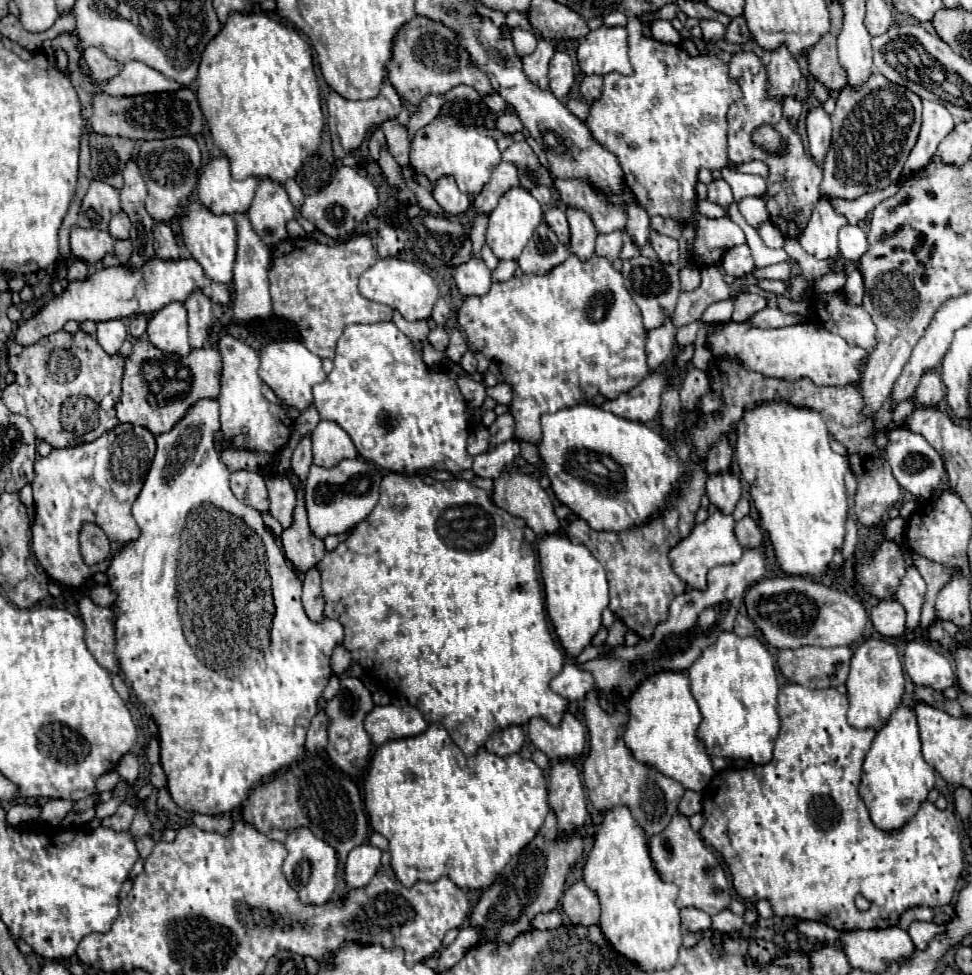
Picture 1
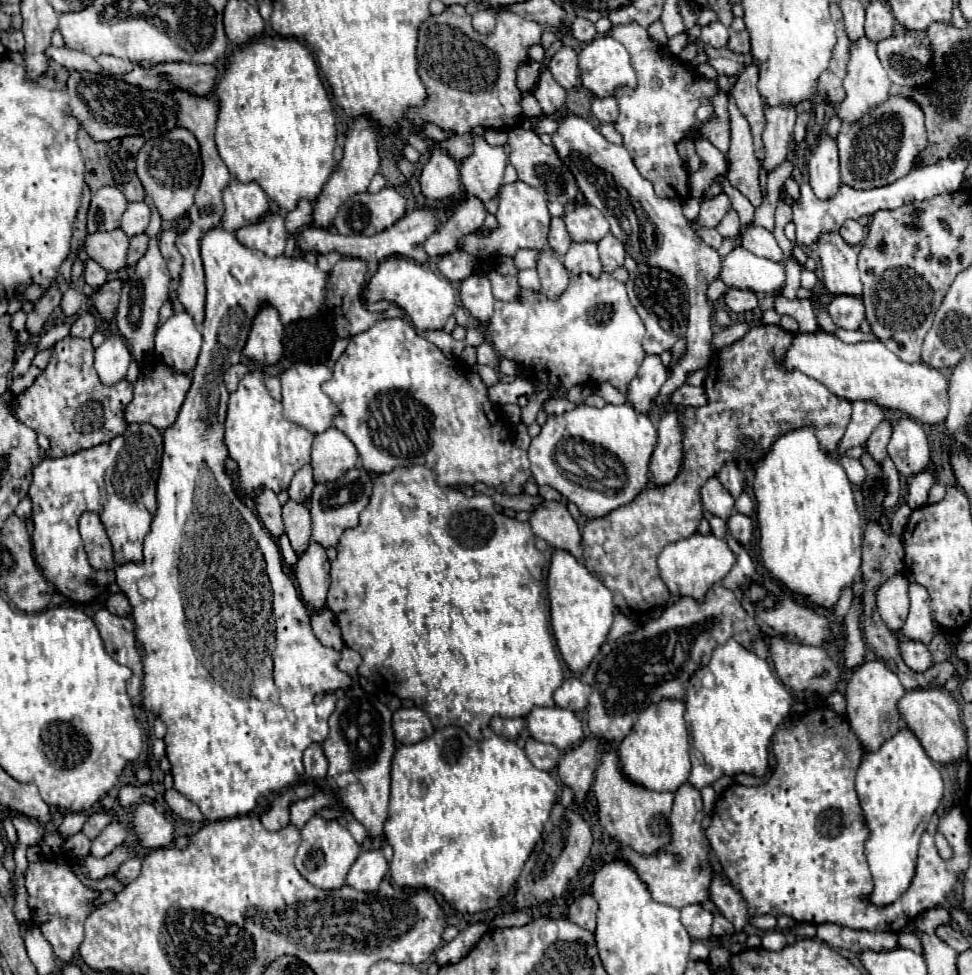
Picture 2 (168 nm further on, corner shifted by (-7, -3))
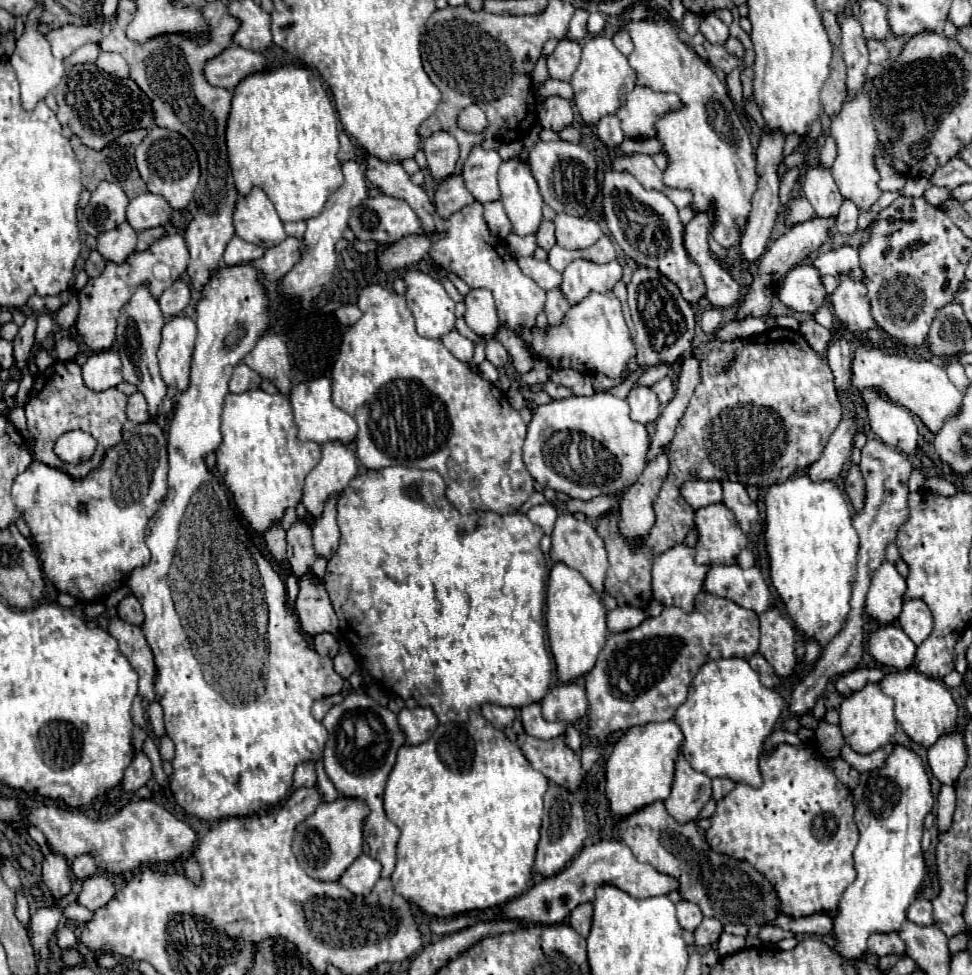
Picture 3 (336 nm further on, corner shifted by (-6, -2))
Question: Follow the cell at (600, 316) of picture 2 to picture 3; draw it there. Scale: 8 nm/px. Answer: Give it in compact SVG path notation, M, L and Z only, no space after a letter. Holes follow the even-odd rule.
M590 293L580 303L572 305L560 327L550 327L544 335L540 329L520 331L520 339L530 347L536 357L550 363L550 367L570 367L580 373L604 373L618 379L626 361L636 353L636 343L630 339L626 321L622 317L620 301L610 293Z

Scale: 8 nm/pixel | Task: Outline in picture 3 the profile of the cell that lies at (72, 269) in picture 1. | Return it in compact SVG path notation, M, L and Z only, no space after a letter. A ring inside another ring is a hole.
M90 251L90 257L86 259L86 273L90 277L98 277L106 267L106 259L98 251Z

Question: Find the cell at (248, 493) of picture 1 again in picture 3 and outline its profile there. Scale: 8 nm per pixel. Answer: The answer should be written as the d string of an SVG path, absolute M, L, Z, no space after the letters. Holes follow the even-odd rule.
M278 523L272 525L264 539L266 539L266 545L268 545L270 555L282 567L284 575L288 575L288 571L286 571L286 531L282 529L282 525L278 525Z

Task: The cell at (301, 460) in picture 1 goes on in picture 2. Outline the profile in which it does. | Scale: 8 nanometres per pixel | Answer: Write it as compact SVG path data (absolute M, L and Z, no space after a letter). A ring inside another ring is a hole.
M305 464L303 468L299 468L289 484L289 496L291 500L295 502L305 502L309 496L311 496L311 490L315 486L315 480L313 480L313 466L311 464Z

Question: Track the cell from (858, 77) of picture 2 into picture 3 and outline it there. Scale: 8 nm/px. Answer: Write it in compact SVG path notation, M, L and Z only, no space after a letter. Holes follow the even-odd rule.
M870 77L866 81L864 93L844 101L842 111L832 119L832 131L830 131L830 135L834 137L836 147L838 147L836 161L830 167L832 177L834 177L840 193L846 195L848 199L852 199L858 205L860 211L870 211L870 207L882 195L882 191L878 187L880 175L878 175L878 169L876 169L876 163L874 163L874 151L876 151L878 137L876 137L876 129L874 129L874 123L872 123L868 91L870 91Z

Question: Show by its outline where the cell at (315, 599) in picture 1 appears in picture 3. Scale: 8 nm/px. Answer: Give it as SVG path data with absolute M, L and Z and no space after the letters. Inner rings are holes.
M320 633L312 639L316 653L322 657L334 657L338 653L338 639L332 633Z

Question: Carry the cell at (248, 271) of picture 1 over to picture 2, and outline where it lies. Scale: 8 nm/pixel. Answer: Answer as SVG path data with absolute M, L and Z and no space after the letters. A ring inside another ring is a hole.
M261 304L253 318L243 354L255 362L275 364L283 354L281 336L283 336L283 324L275 306Z

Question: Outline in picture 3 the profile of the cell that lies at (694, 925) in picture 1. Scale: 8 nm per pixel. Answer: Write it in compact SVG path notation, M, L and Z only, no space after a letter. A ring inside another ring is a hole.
M684 899L676 903L676 911L678 911L678 923L686 931L694 931L704 919L700 907L696 903L690 903L690 901L684 901Z

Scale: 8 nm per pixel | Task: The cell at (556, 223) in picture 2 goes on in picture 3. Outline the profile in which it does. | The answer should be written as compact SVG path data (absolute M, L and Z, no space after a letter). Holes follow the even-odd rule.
M542 221L538 231L536 231L536 243L538 247L550 251L556 245L556 237L554 237L554 223L552 221Z

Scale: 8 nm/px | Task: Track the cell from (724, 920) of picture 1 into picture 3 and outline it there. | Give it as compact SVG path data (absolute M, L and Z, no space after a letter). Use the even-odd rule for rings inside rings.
M704 919L696 929L694 929L694 945L696 947L708 947L718 941L722 935L722 923L718 919Z

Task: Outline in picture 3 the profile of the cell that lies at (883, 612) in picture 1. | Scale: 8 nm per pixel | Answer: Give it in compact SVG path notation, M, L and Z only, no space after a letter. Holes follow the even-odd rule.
M884 561L872 577L866 595L866 613L878 623L886 625L898 619L902 611L902 597L906 593L906 579L902 579L894 565Z

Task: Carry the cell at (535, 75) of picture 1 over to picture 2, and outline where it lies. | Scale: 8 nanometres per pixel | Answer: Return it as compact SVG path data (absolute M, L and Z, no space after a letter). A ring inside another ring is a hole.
M543 68L533 90L533 96L543 108L543 114L555 114L565 104L565 88L553 78L551 70Z

